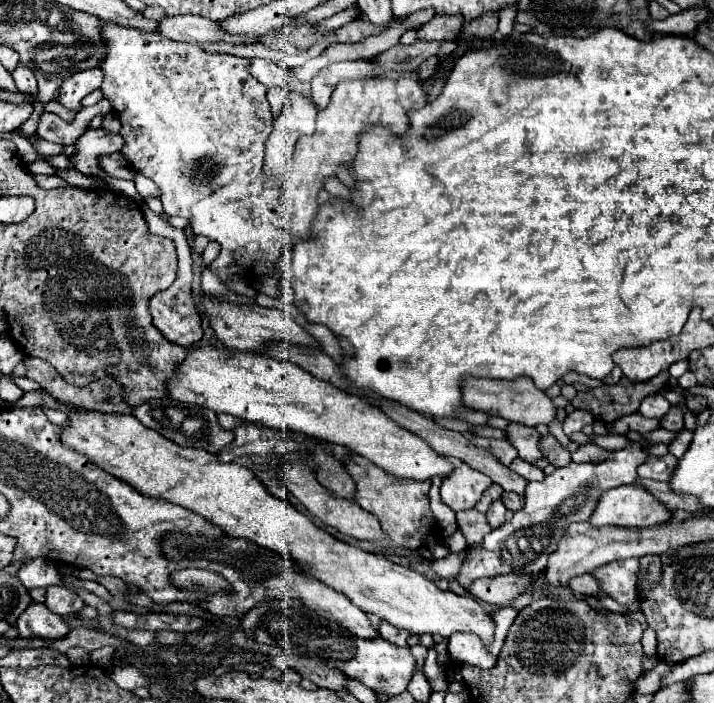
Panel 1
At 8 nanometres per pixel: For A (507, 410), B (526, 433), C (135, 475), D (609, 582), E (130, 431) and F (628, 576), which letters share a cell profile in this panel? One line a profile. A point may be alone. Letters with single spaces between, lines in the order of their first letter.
A
B
C E
D F

